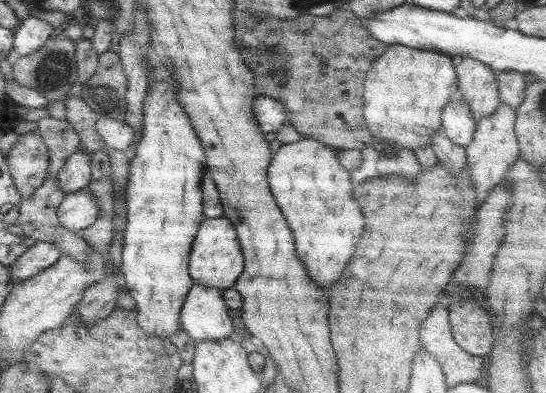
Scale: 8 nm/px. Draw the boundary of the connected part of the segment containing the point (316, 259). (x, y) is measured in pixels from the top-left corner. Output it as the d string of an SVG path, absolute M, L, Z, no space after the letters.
M303 137L273 153L267 167L267 181L291 229L297 261L305 267L305 273L319 291L327 295L331 285L343 275L363 231L361 211L351 199L353 187L349 185L349 171L339 165L335 149Z

